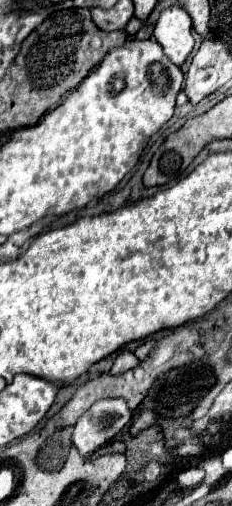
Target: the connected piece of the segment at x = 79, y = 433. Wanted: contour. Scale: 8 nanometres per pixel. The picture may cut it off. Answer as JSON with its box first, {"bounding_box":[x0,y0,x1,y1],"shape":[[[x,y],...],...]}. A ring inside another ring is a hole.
{"bounding_box":[73,399,131,455],"shape":[[[101,399],[79,417],[73,431],[73,445],[81,455],[91,455],[109,443],[129,421],[131,411],[123,399]]]}

